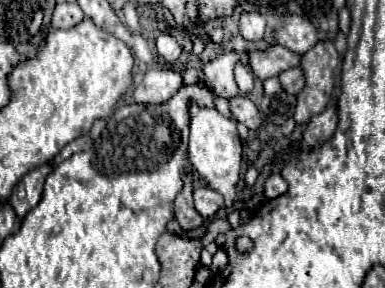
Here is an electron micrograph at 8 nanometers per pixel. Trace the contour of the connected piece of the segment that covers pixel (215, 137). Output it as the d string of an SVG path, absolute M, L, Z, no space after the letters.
M191 105L191 143L189 143L189 159L197 173L207 181L211 189L221 193L224 208L231 208L239 195L239 179L241 179L241 139L237 127L231 119L223 117L217 109L199 109Z

